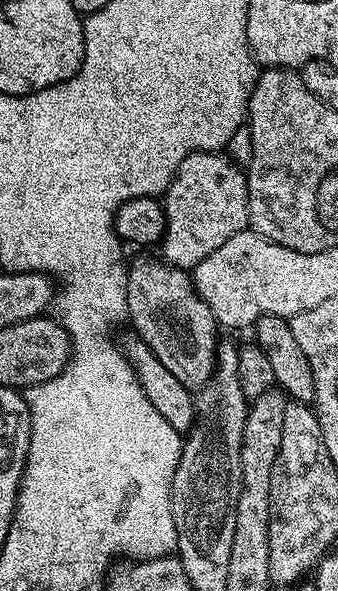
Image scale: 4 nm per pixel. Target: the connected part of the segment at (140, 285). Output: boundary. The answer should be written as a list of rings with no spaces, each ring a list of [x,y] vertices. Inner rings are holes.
[[[155,258],[155,260],[138,260],[134,265],[131,263],[126,273],[126,316],[128,320],[134,323],[133,331],[136,335],[149,346],[152,350],[152,354],[156,354],[156,358],[160,358],[164,370],[172,370],[172,374],[176,374],[176,378],[180,378],[180,382],[184,382],[186,388],[197,390],[209,380],[211,374],[214,372],[214,361],[220,343],[220,336],[217,336],[217,332],[220,331],[220,325],[218,321],[215,320],[210,307],[208,307],[208,305],[198,297],[198,293],[195,292],[194,281],[191,273],[187,271],[187,269],[178,268],[174,264],[167,264],[166,261],[161,258]]]

